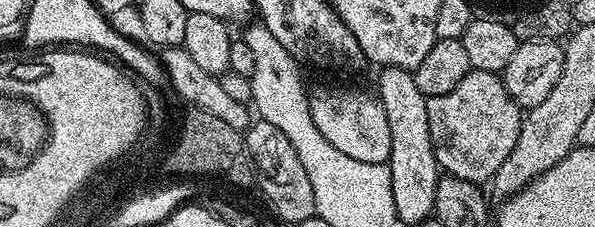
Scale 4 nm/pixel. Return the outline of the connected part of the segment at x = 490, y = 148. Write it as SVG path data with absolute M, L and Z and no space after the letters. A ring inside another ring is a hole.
M473 69L466 75L466 79L462 79L462 83L458 83L458 87L454 87L454 91L446 91L446 95L428 98L426 115L430 119L430 139L437 166L449 177L477 183L491 182L498 167L506 163L506 155L514 151L514 143L518 143L522 110L514 103L514 99L510 99L504 86L504 78L499 73Z

